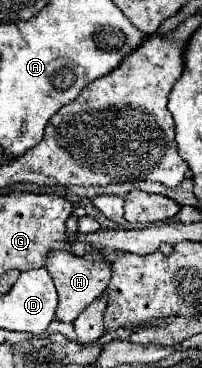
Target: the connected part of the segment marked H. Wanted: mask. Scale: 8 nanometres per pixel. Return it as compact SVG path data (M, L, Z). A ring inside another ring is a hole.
M62 250L52 252L48 256L46 270L50 272L50 276L54 280L54 286L58 290L58 296L60 296L56 318L62 320L62 322L74 322L78 318L78 314L106 290L106 286L112 278L112 268L110 268L110 262L106 258L86 260L86 258L78 258L74 254L62 252Z

